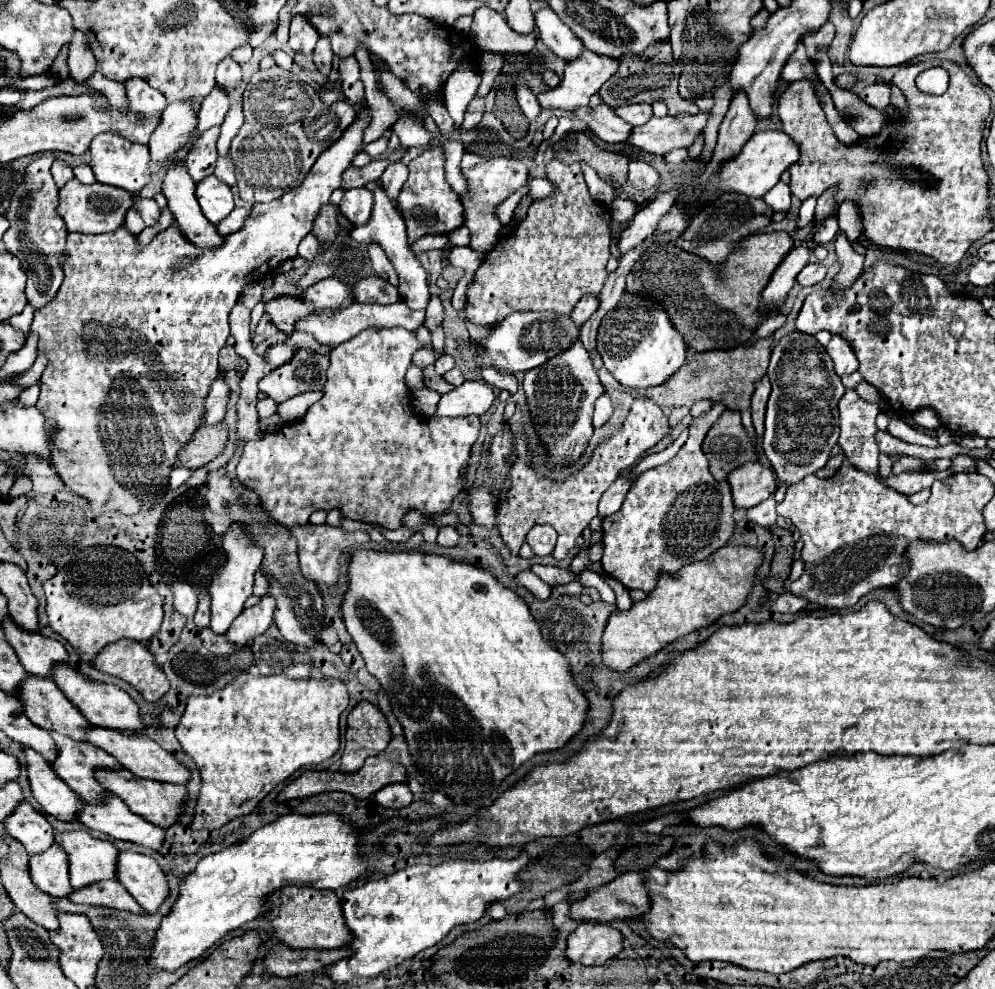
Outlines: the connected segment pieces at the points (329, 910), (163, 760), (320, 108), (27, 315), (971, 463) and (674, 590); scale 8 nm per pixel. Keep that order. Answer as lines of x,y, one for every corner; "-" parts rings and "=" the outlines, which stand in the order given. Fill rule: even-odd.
289,885
274,892
268,898
268,906
270,910
266,912
266,918
274,926
274,936
280,938
290,948
324,950
324,948
342,948
348,946
348,942
352,942
352,932
344,922
340,898
332,890
=
98,726
88,730
88,742
96,748
102,748
110,756
114,756
126,770
130,770
138,778
148,778
156,782
172,782
172,784
186,784
190,780
190,770
178,762
172,754
160,748
150,738
132,738
132,734
112,734
112,730
100,730
=
282,68
256,72
244,90
244,124
230,150
242,200
248,204
272,202
284,190
298,186
312,168
312,162
344,134
354,118
356,108
352,104
344,100
332,106
322,104
312,86
296,80
284,82
=
28,304
28,306
24,308
24,312
22,312
22,314
12,316
8,322
10,322
12,326
16,326
18,330
22,330
24,334
28,334
30,324
32,324
32,316
34,316
34,306
32,306
32,304
=
956,456
952,458
952,468
950,472
952,474
958,474
958,472
976,472
976,460
972,460
970,456
=
724,546
710,560
684,566
672,576
660,576
660,582
646,600
636,602
628,612
614,612
604,630
604,664
614,670
628,670
654,656
674,640
714,624
722,614
744,606
764,552
752,546

